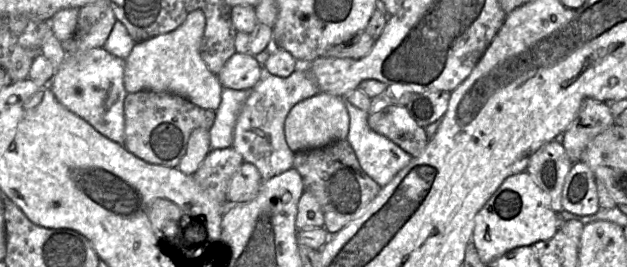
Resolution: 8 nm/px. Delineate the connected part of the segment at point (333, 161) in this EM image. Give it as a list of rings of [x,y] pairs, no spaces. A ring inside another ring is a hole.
[[[347,139],[294,153],[293,168],[301,175],[305,191],[310,192],[320,204],[324,214],[324,227],[330,235],[359,217],[381,190],[361,168]]]

